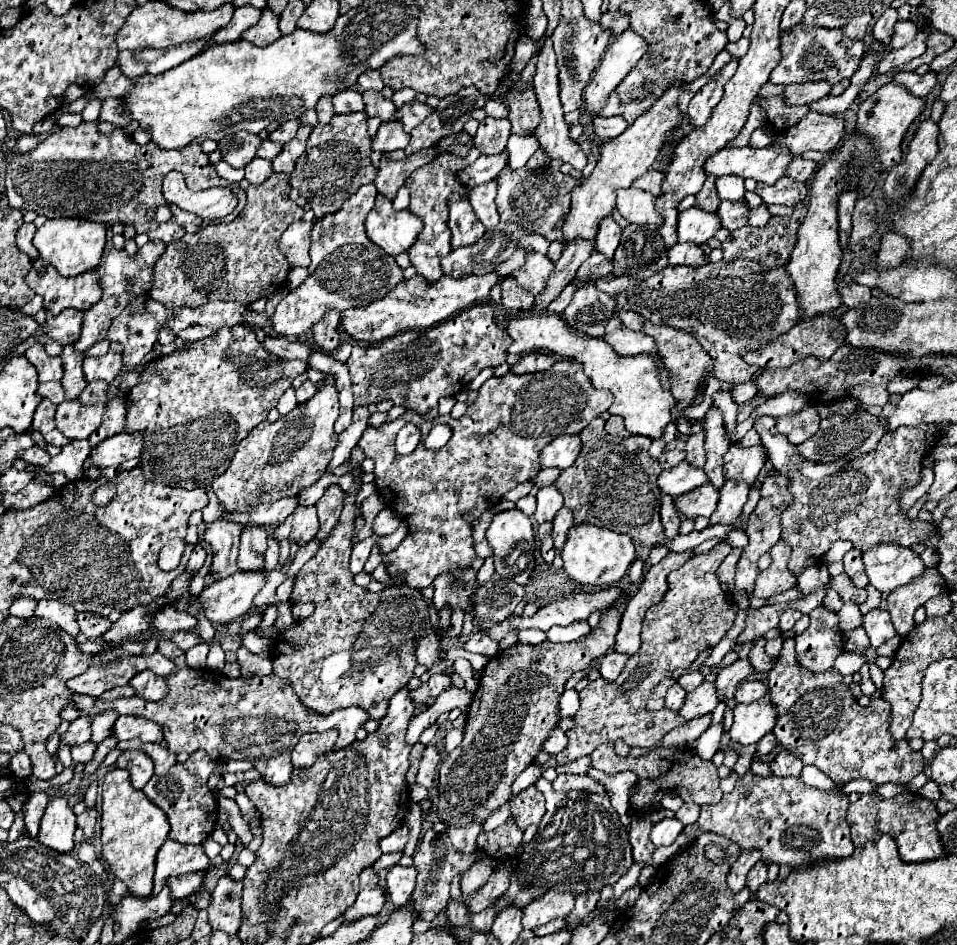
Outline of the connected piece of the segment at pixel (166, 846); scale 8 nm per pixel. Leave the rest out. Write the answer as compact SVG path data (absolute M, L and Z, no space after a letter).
M165 841L159 847L157 861L155 861L155 885L153 885L153 895L157 895L165 879L169 875L183 877L195 871L203 871L209 865L209 857L205 855L201 845L181 845L177 841Z

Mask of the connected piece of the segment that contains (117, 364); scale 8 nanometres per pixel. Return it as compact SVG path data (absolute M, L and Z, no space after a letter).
M109 351L105 357L85 357L85 361L83 361L85 381L91 383L91 381L103 379L107 383L113 383L117 379L121 367L123 367L121 355L113 353L113 351Z

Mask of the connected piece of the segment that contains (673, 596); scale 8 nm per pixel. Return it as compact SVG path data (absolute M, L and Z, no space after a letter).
M719 543L703 555L693 555L683 567L669 573L667 597L657 607L649 609L653 619L643 621L641 649L629 657L625 671L615 681L605 681L599 677L597 681L589 681L589 685L579 691L581 707L573 717L575 727L565 733L569 743L553 757L559 765L567 765L581 755L591 755L599 745L613 745L619 739L629 747L653 747L671 729L689 723L677 711L647 711L647 701L663 677L671 677L677 669L691 667L697 655L705 647L717 645L717 641L733 625L735 605L731 595L721 591L717 579L717 567L723 563L729 551L731 545Z

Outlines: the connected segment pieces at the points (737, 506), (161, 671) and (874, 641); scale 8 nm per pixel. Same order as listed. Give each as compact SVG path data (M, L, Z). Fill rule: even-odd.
M725 483L721 487L721 499L717 503L717 511L709 517L709 525L733 525L739 515L741 515L741 509L747 501L747 493L749 493L749 487L747 483Z
M101 643L101 645L103 645L103 651L97 655L97 659L93 659L93 667L89 667L89 671L85 671L83 675L69 679L67 685L69 685L71 691L75 691L79 695L99 697L101 693L105 693L105 691L109 691L109 689L113 689L117 685L127 685L127 681L133 675L137 675L137 673L141 673L145 669L153 671L159 677L167 677L167 675L171 675L175 671L175 663L171 659L163 657L163 655L157 655L157 653L149 655L149 657L143 657L143 655L125 655L125 653L115 655L115 651L109 649L109 643Z
M873 609L867 615L863 615L863 629L871 641L871 647L879 647L897 635L889 613L883 609Z

